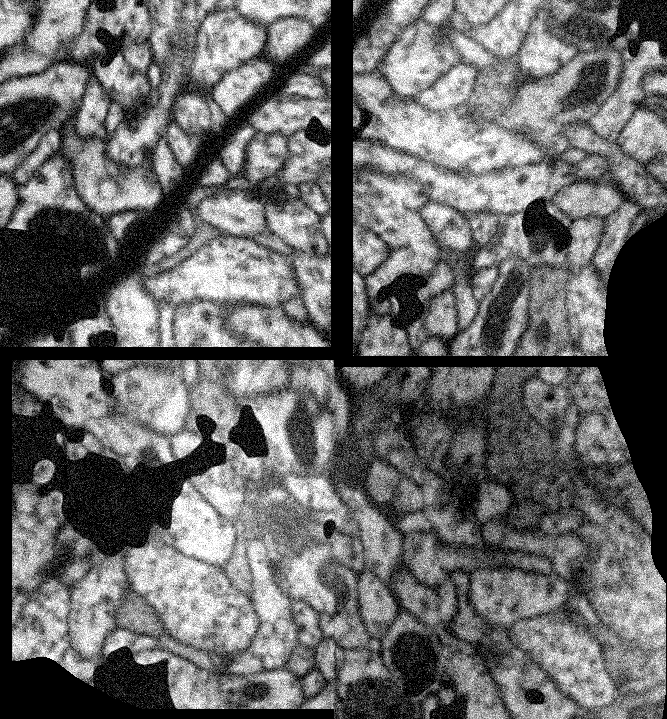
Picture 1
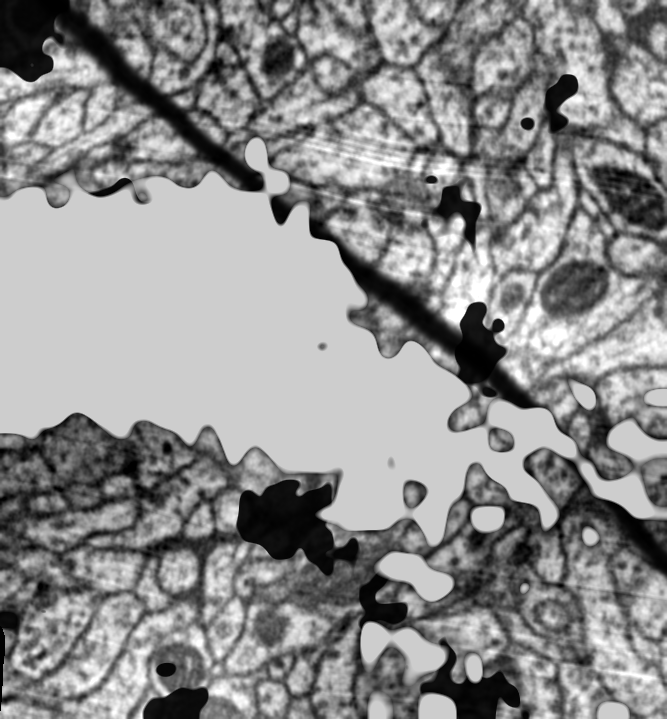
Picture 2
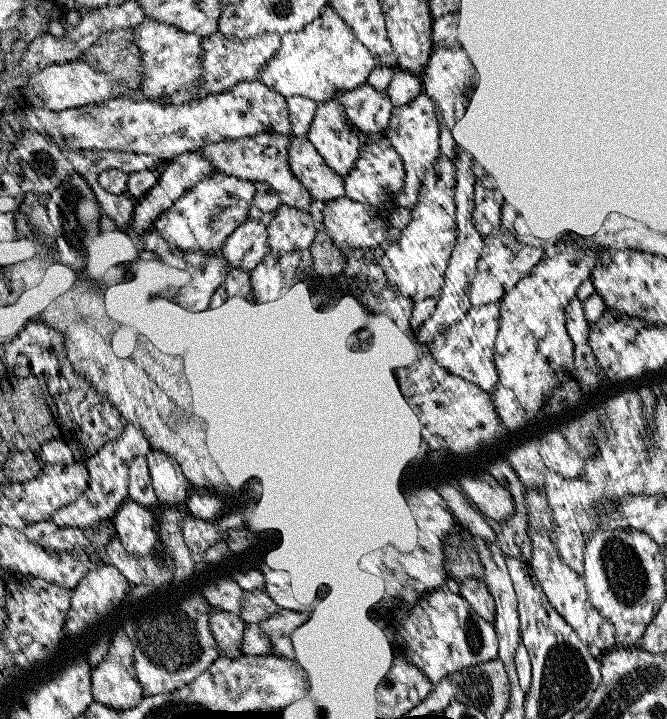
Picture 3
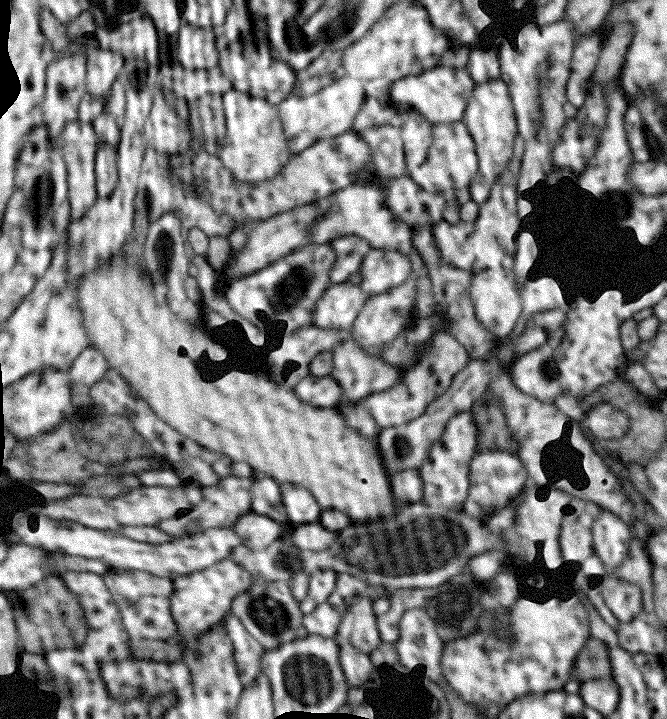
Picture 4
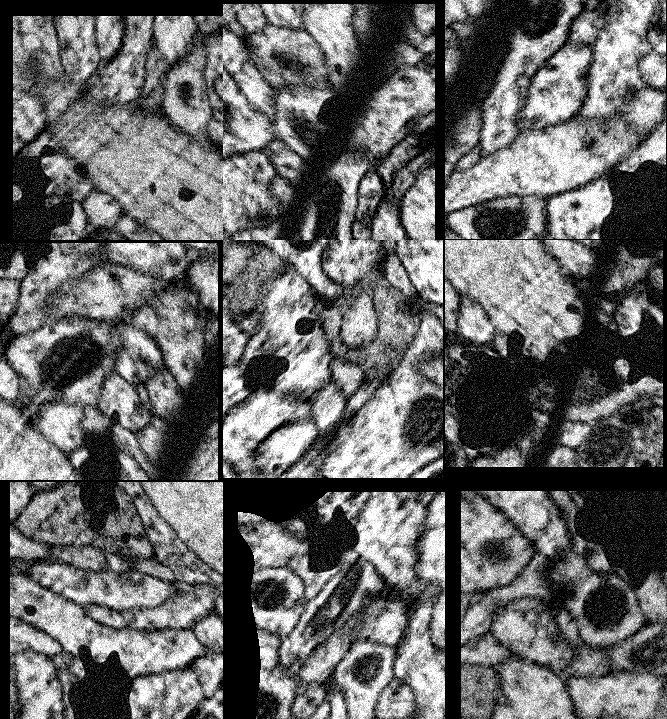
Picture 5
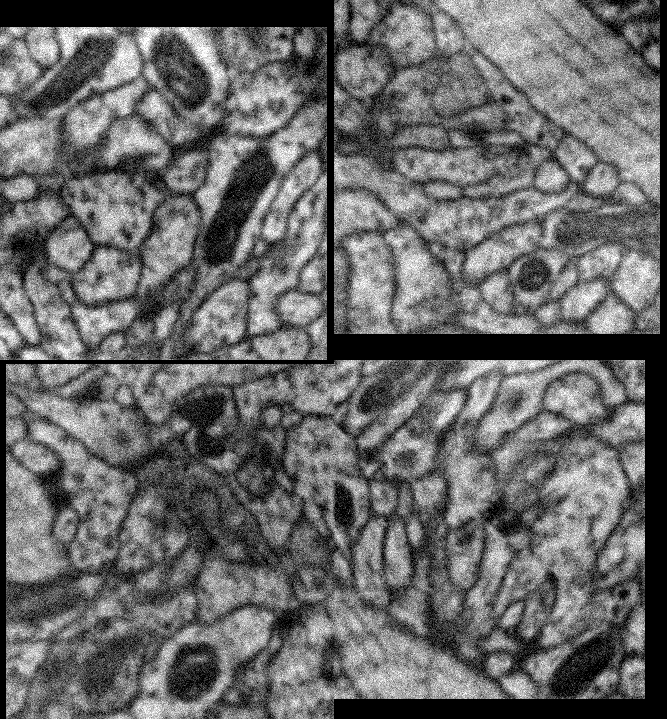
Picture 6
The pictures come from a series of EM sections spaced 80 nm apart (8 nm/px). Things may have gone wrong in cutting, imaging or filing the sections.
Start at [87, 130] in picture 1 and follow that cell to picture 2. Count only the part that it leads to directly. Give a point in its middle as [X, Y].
[539, 162]

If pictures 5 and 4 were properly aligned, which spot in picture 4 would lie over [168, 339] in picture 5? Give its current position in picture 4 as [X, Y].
[368, 222]

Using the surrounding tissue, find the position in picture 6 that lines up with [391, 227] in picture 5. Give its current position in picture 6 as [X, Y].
[309, 223]

